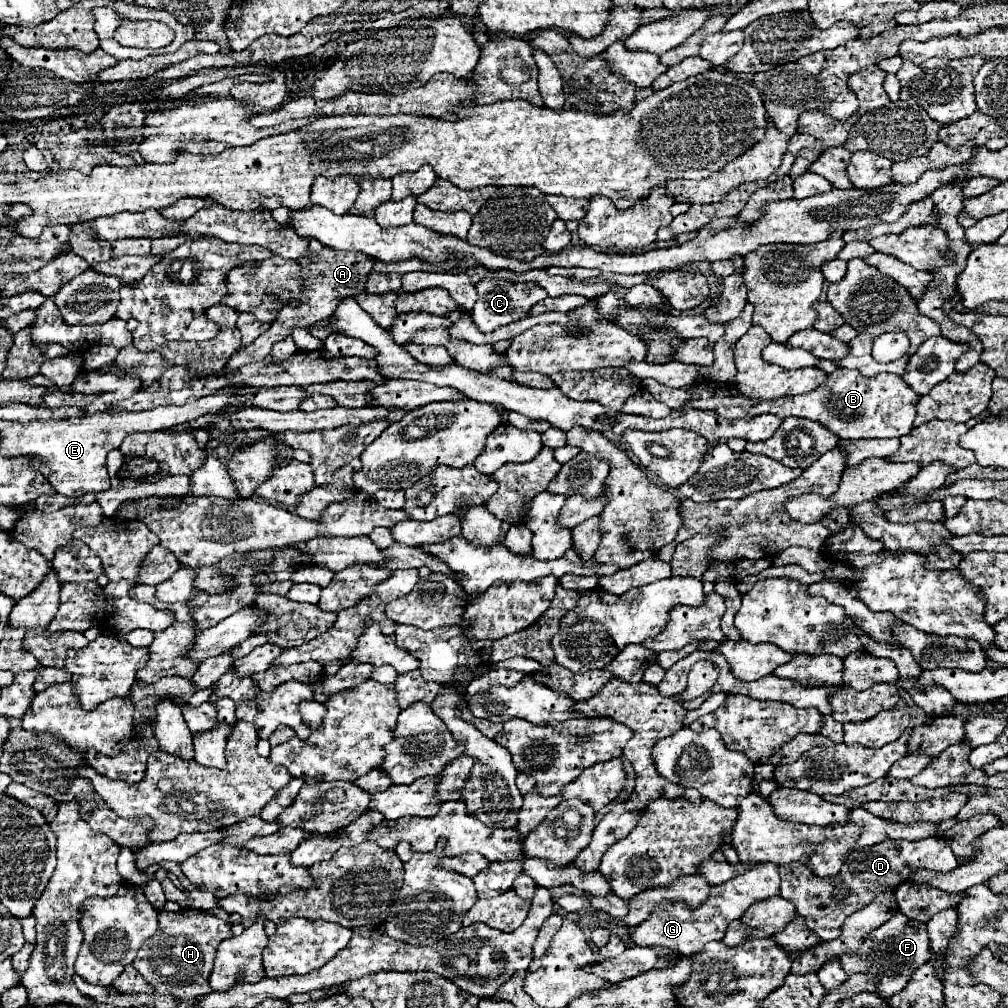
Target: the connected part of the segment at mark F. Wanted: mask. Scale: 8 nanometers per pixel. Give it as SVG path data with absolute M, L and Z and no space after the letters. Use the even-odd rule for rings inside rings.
M896 912L888 922L884 922L870 934L866 934L866 942L862 942L862 946L858 950L854 950L850 954L842 954L840 964L846 974L864 972L864 974L878 976L878 984L876 984L878 994L882 998L890 998L896 992L900 992L908 984L908 980L916 972L916 968L926 964L930 958L932 958L932 950L930 950L926 926L910 926L910 922L906 922L904 914Z

